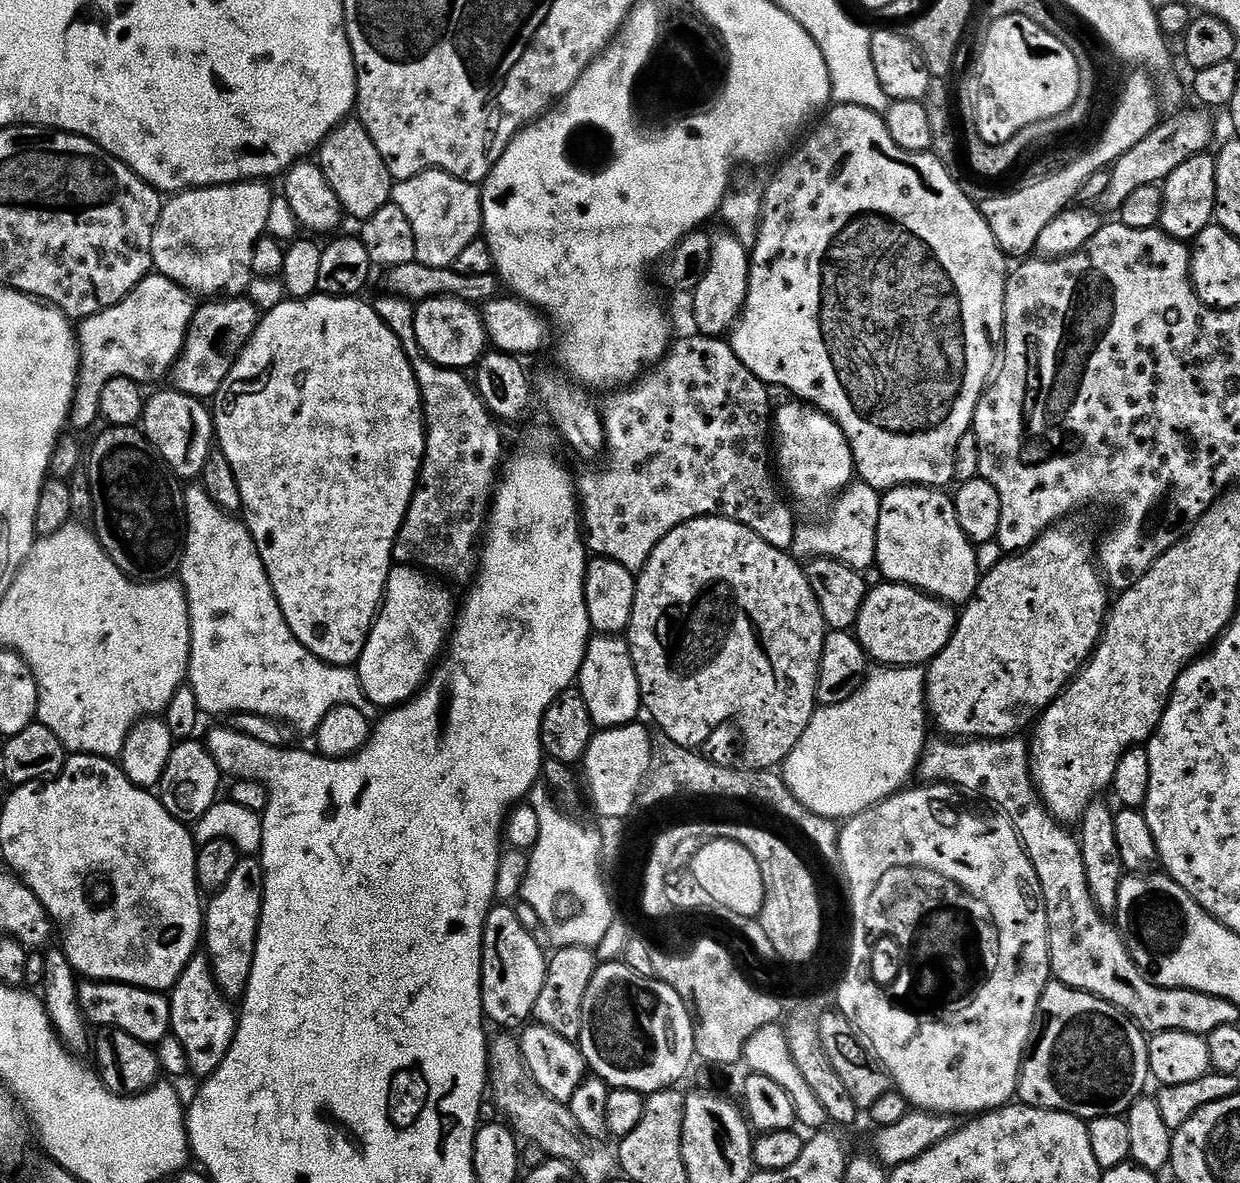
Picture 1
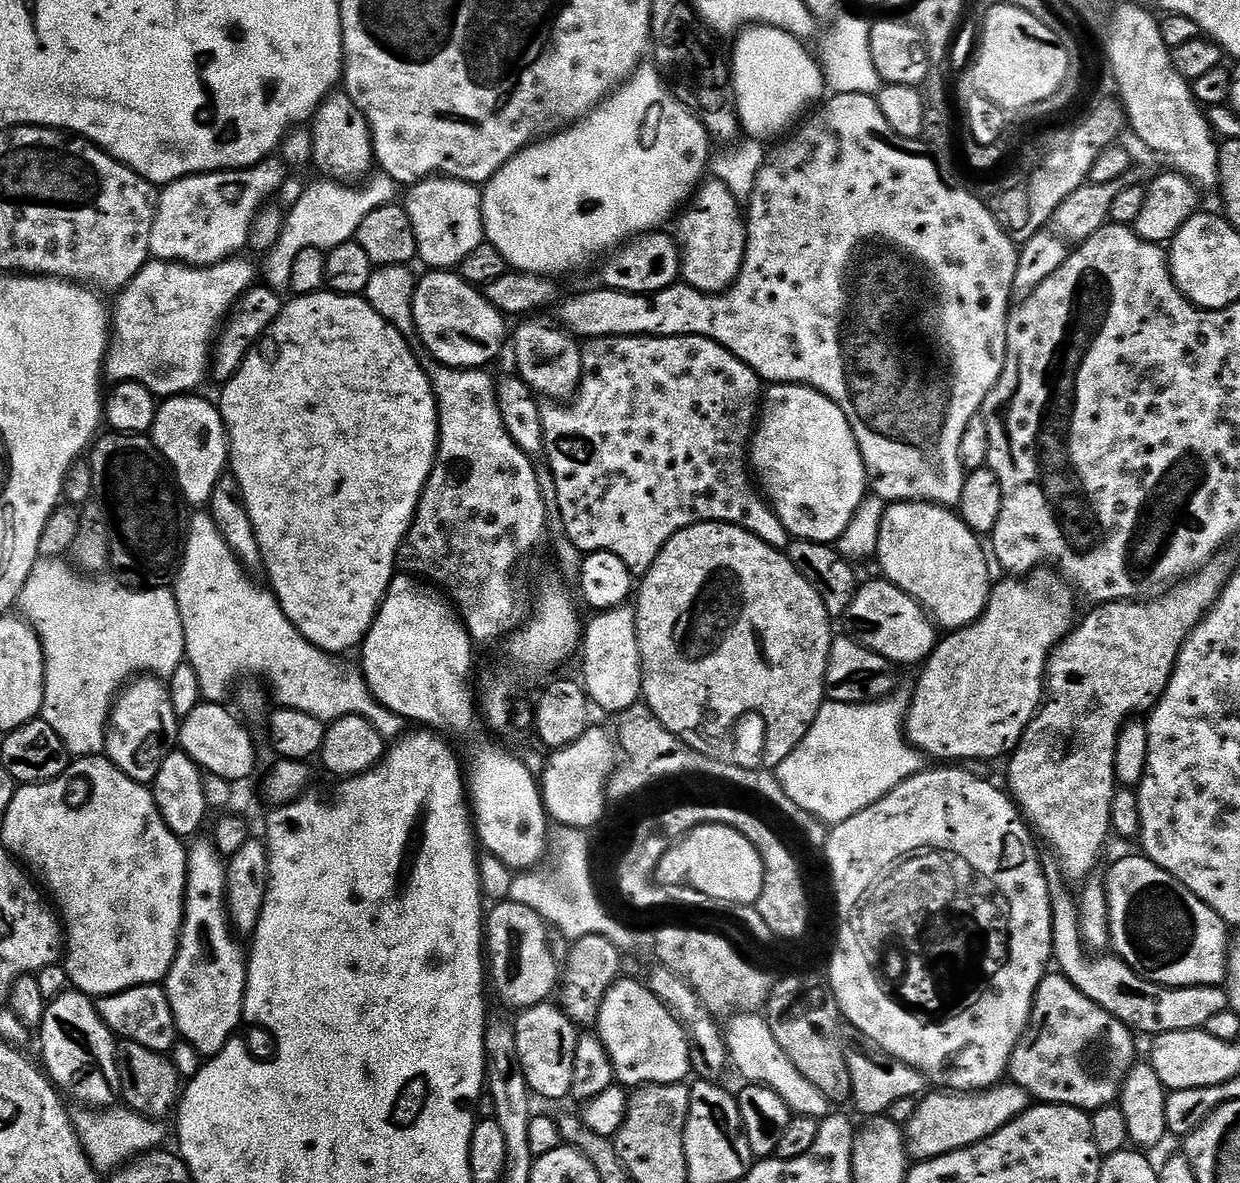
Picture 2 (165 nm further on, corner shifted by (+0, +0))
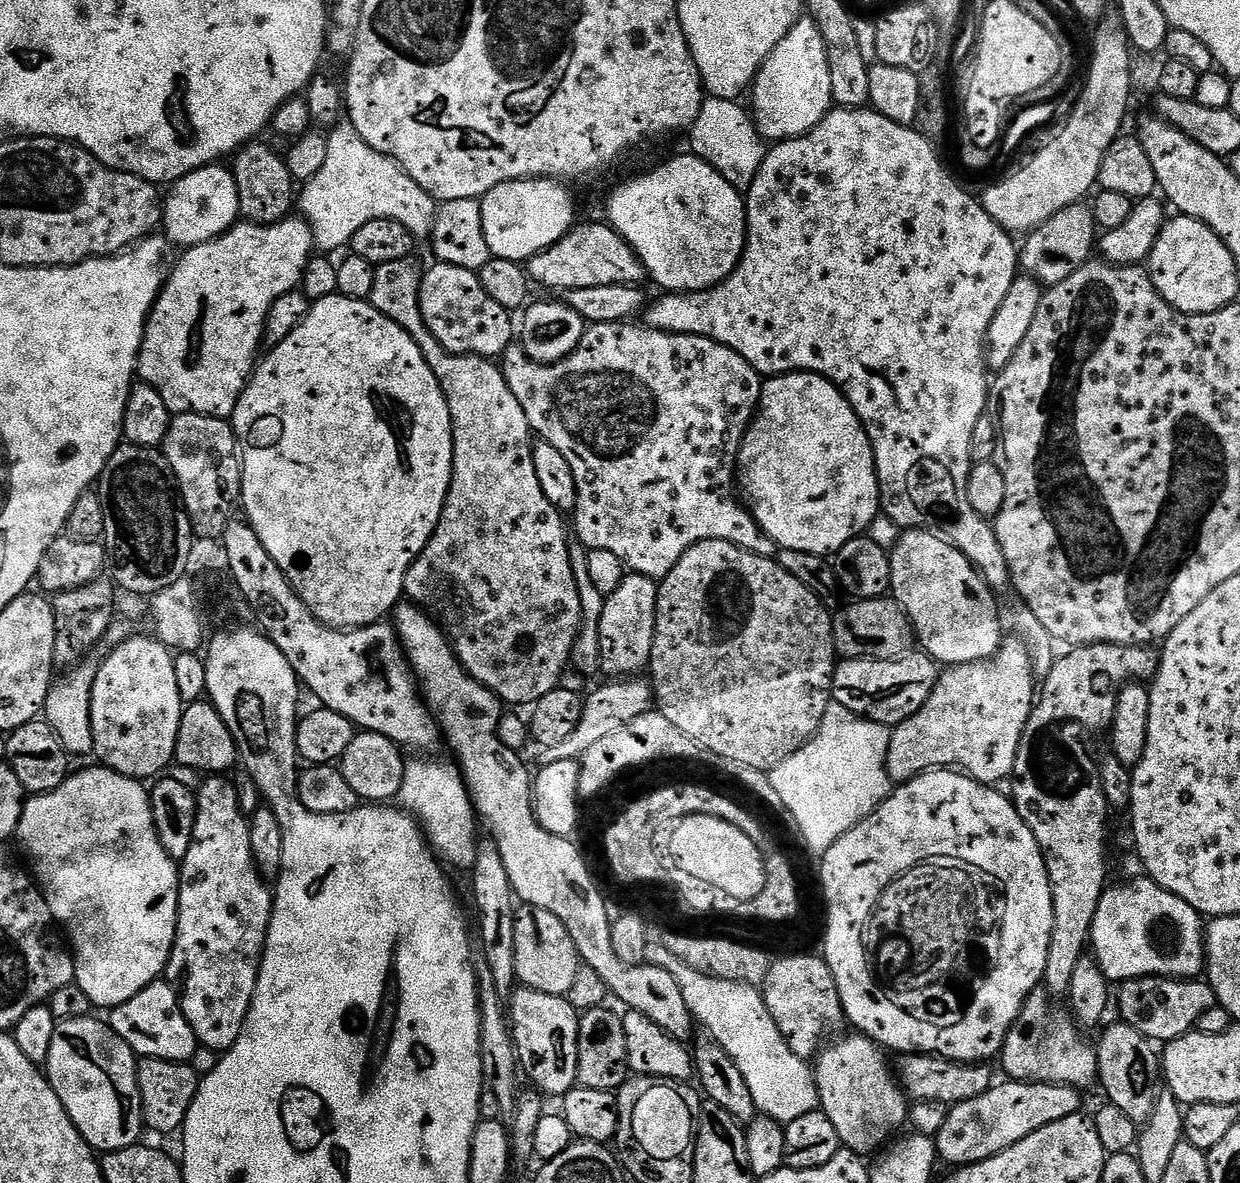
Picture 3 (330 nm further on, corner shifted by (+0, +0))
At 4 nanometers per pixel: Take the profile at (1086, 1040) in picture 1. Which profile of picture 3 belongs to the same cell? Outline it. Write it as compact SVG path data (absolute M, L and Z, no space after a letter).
M1047 987L1036 988L1028 995L1010 1034L1004 1043L1002 1061L1004 1068L1009 1072L1011 1079L1016 1082L1027 1082L1030 1084L1061 1084L1067 1088L1085 1090L1091 1084L1097 1083L1100 1075L1100 1063L1096 1057L1097 1045L1092 1044L1083 1036L1081 1025L1074 1019L1067 1007L1059 1008L1055 1004L1053 993Z

